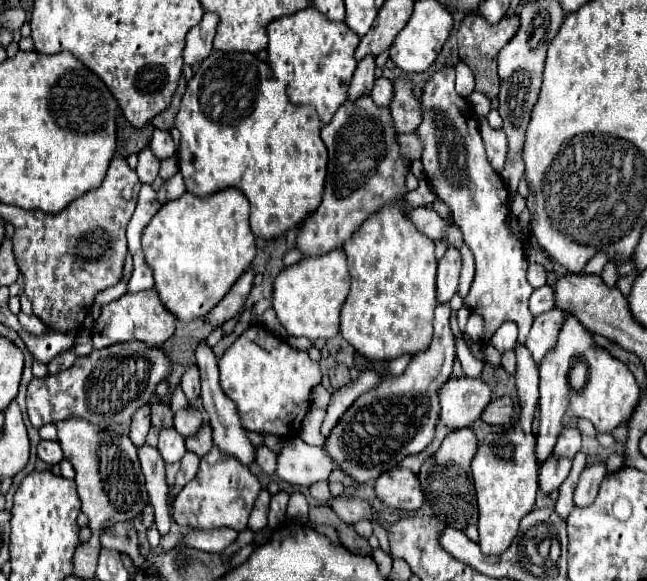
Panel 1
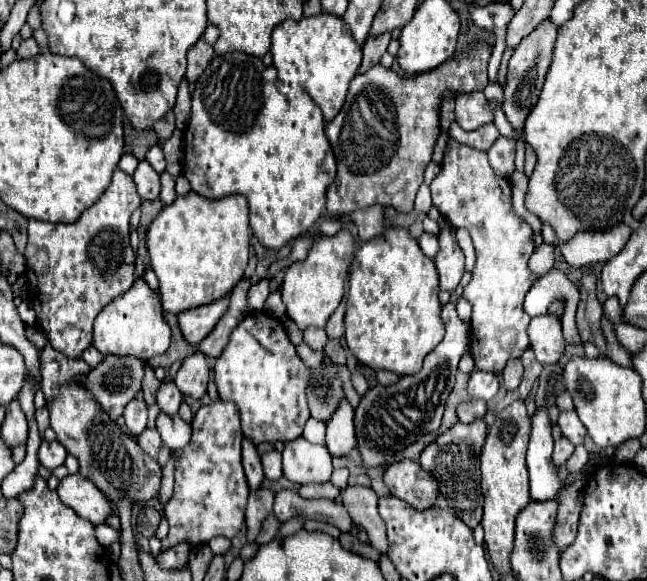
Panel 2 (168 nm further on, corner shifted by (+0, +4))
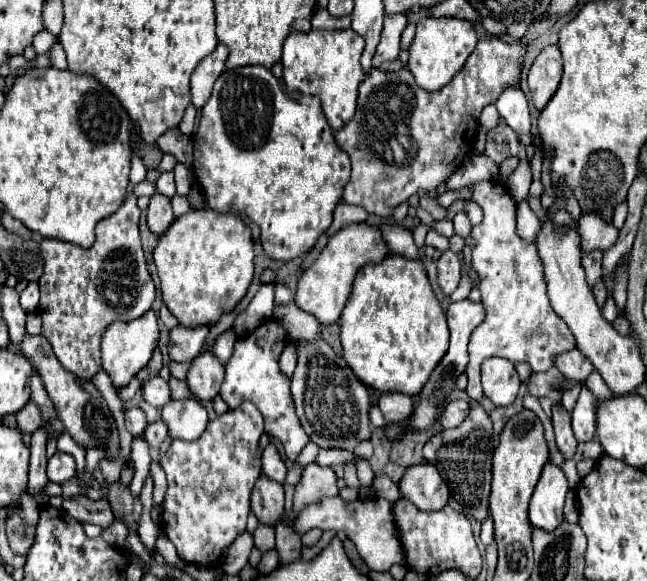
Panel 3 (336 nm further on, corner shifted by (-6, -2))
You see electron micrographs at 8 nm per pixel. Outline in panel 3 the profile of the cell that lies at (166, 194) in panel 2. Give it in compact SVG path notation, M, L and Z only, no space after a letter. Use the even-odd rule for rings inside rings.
M175 194L175 196L171 198L171 204L173 204L173 214L175 214L175 218L179 218L181 214L187 214L187 212L191 210L187 198L185 198L185 196L179 196L179 194Z

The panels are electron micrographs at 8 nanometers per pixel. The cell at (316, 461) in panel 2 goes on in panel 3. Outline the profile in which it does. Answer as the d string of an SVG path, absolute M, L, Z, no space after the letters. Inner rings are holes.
M315 462L307 464L301 472L301 480L295 486L295 502L293 512L303 510L309 504L315 504L323 498L333 498L339 494L337 490L337 476L331 468L319 466Z

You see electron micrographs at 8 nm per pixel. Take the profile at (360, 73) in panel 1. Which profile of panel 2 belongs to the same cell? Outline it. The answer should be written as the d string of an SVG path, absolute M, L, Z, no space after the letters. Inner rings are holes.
M385 32L381 36L369 36L363 44L363 62L359 66L359 72L367 72L371 66L375 66L381 56L387 52L391 40L391 32Z

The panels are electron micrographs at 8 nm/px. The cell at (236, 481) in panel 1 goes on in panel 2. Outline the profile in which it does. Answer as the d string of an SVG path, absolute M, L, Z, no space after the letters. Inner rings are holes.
M213 402L201 406L193 418L193 438L181 448L173 450L175 462L175 492L165 506L169 520L169 536L163 548L187 542L197 548L215 536L233 538L245 522L245 504L249 486L241 466L241 418L233 402Z

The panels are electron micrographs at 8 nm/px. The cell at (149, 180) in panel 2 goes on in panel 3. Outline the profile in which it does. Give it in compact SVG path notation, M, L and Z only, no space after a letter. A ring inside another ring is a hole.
M155 192L151 196L149 208L147 208L147 224L155 234L163 234L171 222L175 220L173 212L171 212L171 200L159 192Z

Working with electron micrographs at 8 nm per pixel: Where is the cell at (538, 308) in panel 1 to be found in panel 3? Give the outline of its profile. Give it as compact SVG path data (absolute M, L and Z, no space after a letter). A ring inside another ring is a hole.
M587 386L581 388L575 410L571 412L571 426L577 442L589 442L595 438L595 398Z

